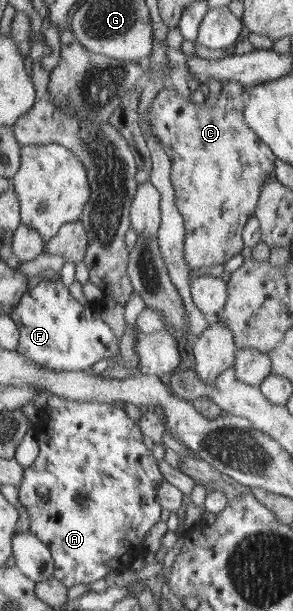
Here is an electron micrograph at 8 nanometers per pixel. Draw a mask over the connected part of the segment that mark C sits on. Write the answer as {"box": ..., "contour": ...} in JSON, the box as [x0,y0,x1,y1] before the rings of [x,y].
{"box":[146,80,277,269],"contour":[[[228,80],[221,86],[211,108],[185,101],[172,87],[161,88],[146,110],[148,130],[169,159],[174,205],[184,226],[182,253],[189,269],[223,265],[240,252],[243,225],[253,215],[259,186],[277,159],[243,120],[245,86]]]}

